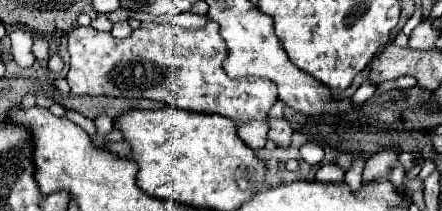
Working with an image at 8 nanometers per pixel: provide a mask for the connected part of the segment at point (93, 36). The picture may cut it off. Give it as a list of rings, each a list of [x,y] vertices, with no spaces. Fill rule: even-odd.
[[[211,19],[201,29],[183,29],[169,23],[143,23],[139,29],[133,31],[127,39],[115,39],[111,33],[99,33],[91,27],[75,27],[67,33],[69,37],[69,73],[67,81],[71,87],[71,95],[105,95],[105,97],[145,97],[145,99],[157,99],[165,101],[179,109],[189,109],[195,113],[207,113],[207,115],[223,115],[233,119],[235,123],[245,123],[251,119],[263,121],[269,115],[269,109],[273,107],[277,99],[277,85],[273,85],[269,79],[261,77],[243,77],[243,79],[231,79],[225,69],[223,61],[227,59],[227,47],[225,39],[219,33],[217,23]]]

